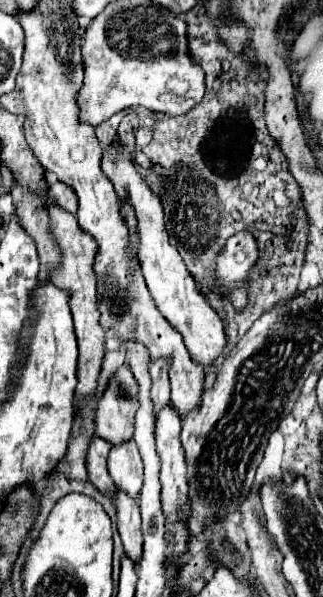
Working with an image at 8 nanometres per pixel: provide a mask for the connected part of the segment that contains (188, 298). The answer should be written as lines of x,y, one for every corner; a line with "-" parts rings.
111,144
103,150
101,168
105,176
113,182
115,192
119,194
119,202
129,202
137,216
137,236
139,236
139,250
137,256
141,260
141,272
145,276
149,294
163,316
171,322
171,326
183,336
183,342
191,354
191,358
203,366
209,366
225,348
225,332
219,314
207,304
205,296
197,290
195,280
191,278
189,270
185,268
179,252
169,244
169,236
165,230
165,214
161,198
155,196
149,184
141,178
135,170
131,154
121,144

